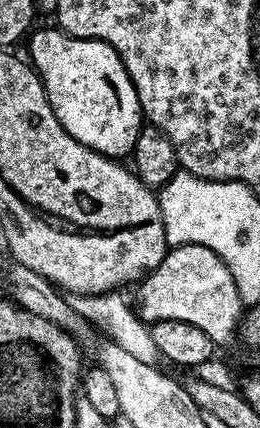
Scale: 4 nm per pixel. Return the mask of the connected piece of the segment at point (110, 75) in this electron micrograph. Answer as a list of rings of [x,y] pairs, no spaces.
[[[58,27],[38,29],[36,28],[29,37],[29,42],[31,41],[29,61],[39,75],[39,82],[43,84],[43,90],[49,99],[49,107],[53,107],[53,115],[57,115],[57,123],[61,123],[64,131],[73,139],[77,139],[77,143],[112,159],[126,158],[135,149],[139,130],[143,128],[145,118],[143,110],[139,108],[137,91],[117,51],[113,51],[113,47],[109,47],[109,43],[104,41],[70,37]]]

